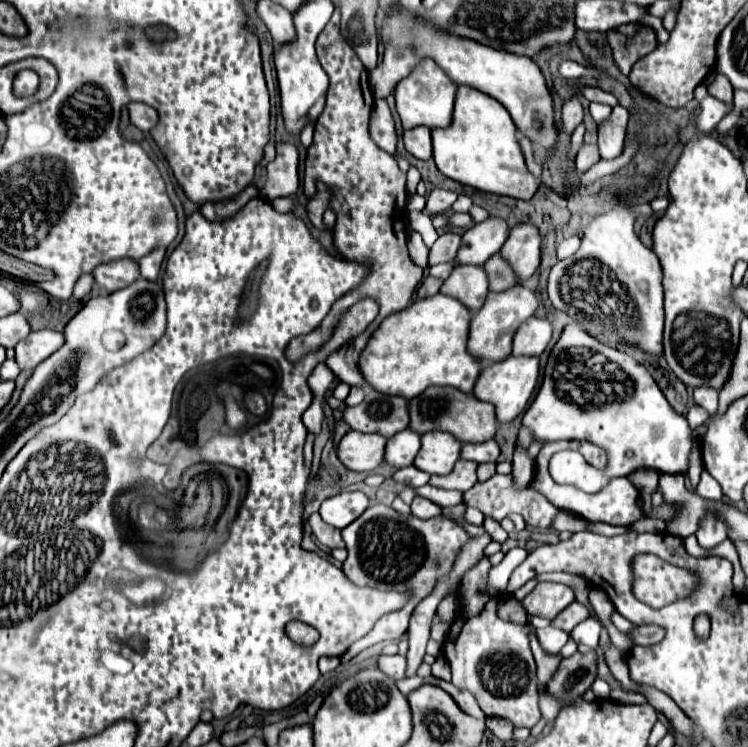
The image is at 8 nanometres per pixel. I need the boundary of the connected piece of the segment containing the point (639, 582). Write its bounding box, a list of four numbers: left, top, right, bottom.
[632,555,699,609]

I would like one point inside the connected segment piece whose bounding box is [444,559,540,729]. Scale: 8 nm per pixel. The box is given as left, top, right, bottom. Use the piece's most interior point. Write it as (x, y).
(491, 658)

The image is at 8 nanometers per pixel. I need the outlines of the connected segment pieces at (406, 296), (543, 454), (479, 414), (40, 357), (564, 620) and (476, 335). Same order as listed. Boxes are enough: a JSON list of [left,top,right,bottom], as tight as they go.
[[304,9,422,385],[532,441,644,525],[408,387,496,443],[16,329,64,371],[552,603,588,633],[470,285,538,365]]

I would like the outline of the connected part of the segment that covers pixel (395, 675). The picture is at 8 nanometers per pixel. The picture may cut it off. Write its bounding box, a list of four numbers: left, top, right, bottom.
[378,655,406,681]

